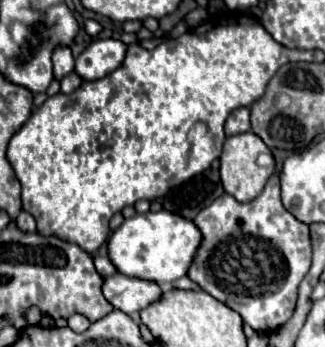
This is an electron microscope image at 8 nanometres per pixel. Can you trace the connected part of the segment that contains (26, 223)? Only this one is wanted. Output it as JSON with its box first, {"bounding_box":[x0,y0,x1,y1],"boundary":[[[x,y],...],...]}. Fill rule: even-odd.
{"bounding_box":[16,212,36,232],"boundary":[[[20,212],[18,218],[16,218],[16,226],[22,230],[22,232],[34,232],[36,230],[36,222],[34,218],[28,214],[28,212]]]}

